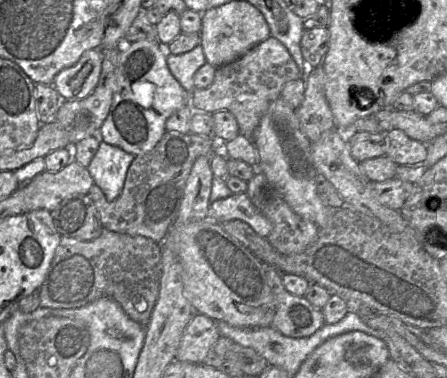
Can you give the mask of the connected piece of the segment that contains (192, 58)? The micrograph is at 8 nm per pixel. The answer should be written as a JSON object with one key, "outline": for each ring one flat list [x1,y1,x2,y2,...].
{"outline":[[198,44,191,51,179,55,169,54,166,56,166,62,174,78,192,95,196,90,194,75,206,63,202,46]]}

